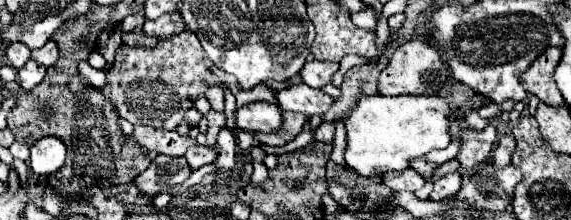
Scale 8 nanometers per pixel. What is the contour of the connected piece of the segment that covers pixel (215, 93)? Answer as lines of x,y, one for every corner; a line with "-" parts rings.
209,88
209,90
207,90
207,98
209,98
213,110
223,112
223,106
225,106
225,94
223,94
221,88

